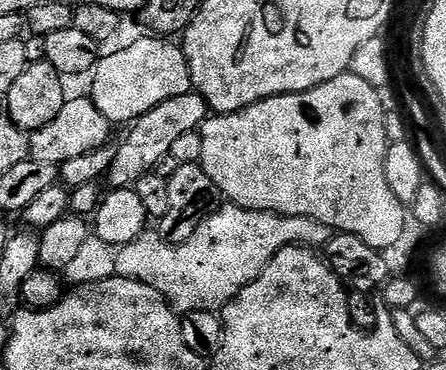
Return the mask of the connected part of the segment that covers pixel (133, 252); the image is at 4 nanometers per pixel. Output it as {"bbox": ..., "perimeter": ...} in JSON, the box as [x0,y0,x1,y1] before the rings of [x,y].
{"bbox":[115,205,332,312],"perimeter":[[[223,205],[212,215],[207,216],[199,224],[199,228],[180,243],[165,240],[158,233],[138,235],[136,239],[116,250],[115,273],[120,279],[141,281],[157,289],[157,293],[161,293],[176,312],[215,311],[226,305],[233,297],[237,297],[237,293],[241,293],[245,285],[253,282],[282,247],[302,245],[319,249],[331,240],[332,234],[332,228],[324,223],[300,215],[277,215],[274,211],[250,211],[244,207]]]}

